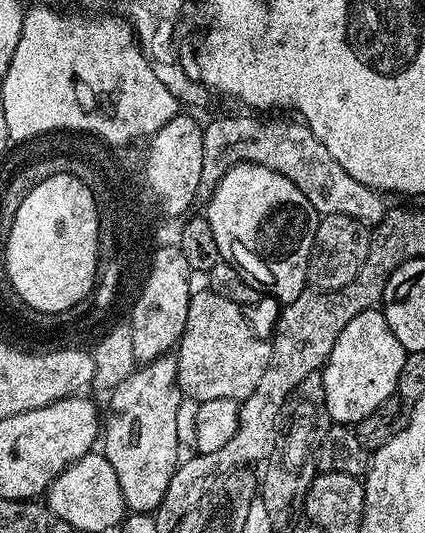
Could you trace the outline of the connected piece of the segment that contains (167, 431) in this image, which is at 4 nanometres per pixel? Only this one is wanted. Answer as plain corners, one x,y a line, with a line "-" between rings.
168,352
154,358
152,362
142,363
131,373
129,380
121,380
121,384
110,391
109,398
111,407
105,410
105,425
101,430
101,453
109,460
109,464
113,464
113,472
117,472
117,484
121,484
121,494
128,511
132,514
152,513
161,504
161,500
165,500
169,480
173,480
181,461
177,408
183,403
184,397
177,380
175,354

